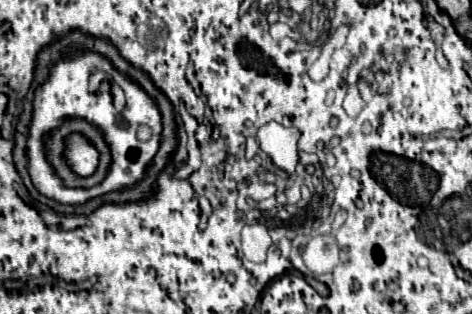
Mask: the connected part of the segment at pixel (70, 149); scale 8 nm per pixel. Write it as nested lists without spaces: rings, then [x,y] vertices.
[[[74,133],[67,138],[63,155],[67,165],[80,177],[94,175],[98,169],[98,151],[82,134]]]

